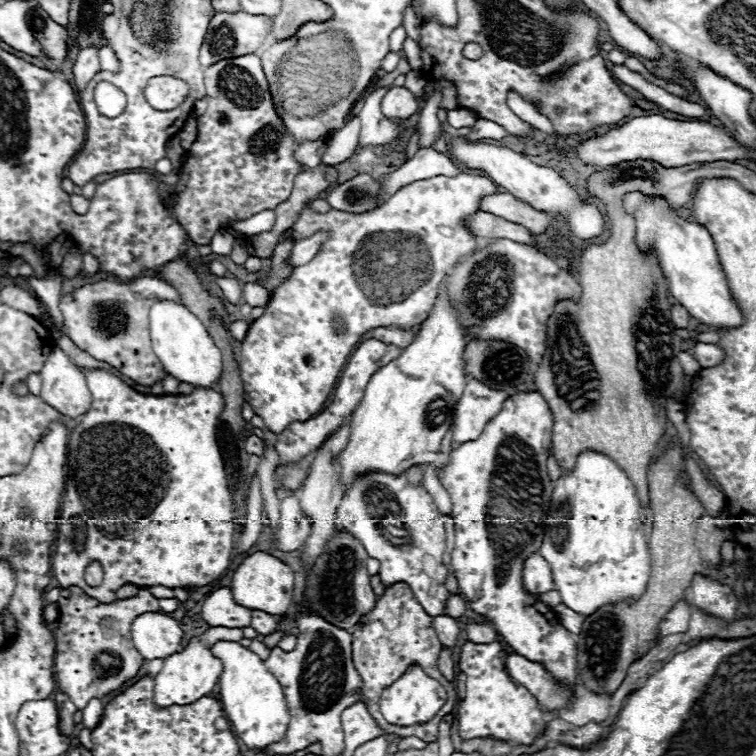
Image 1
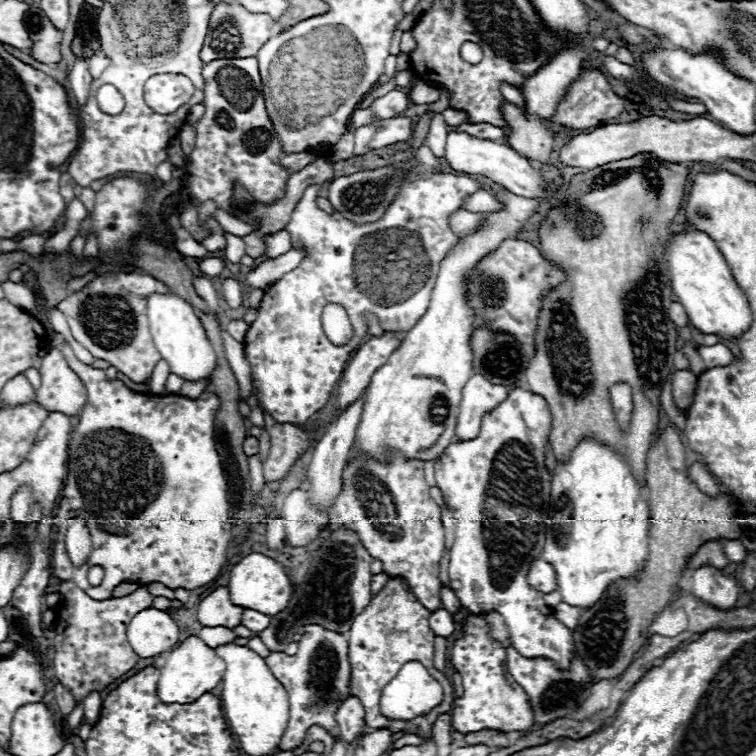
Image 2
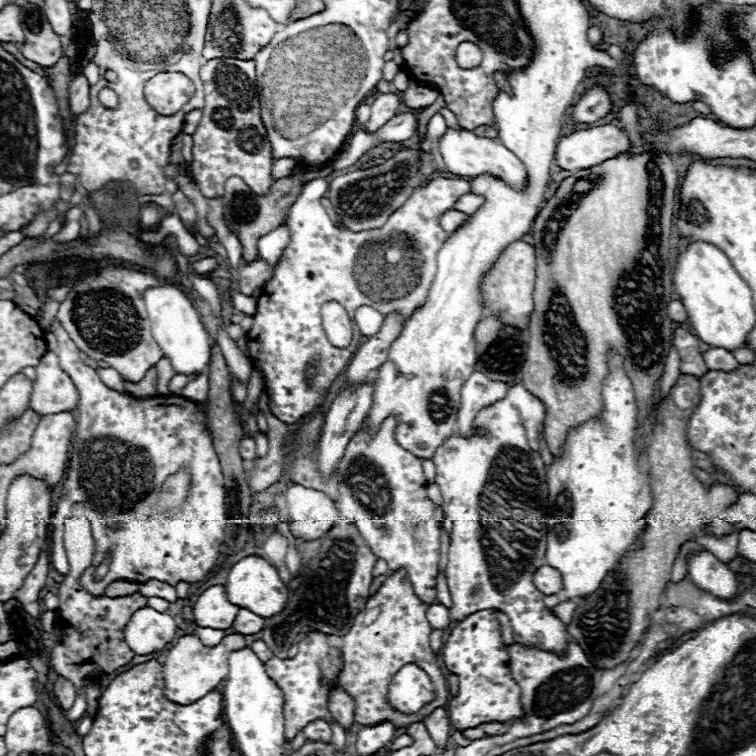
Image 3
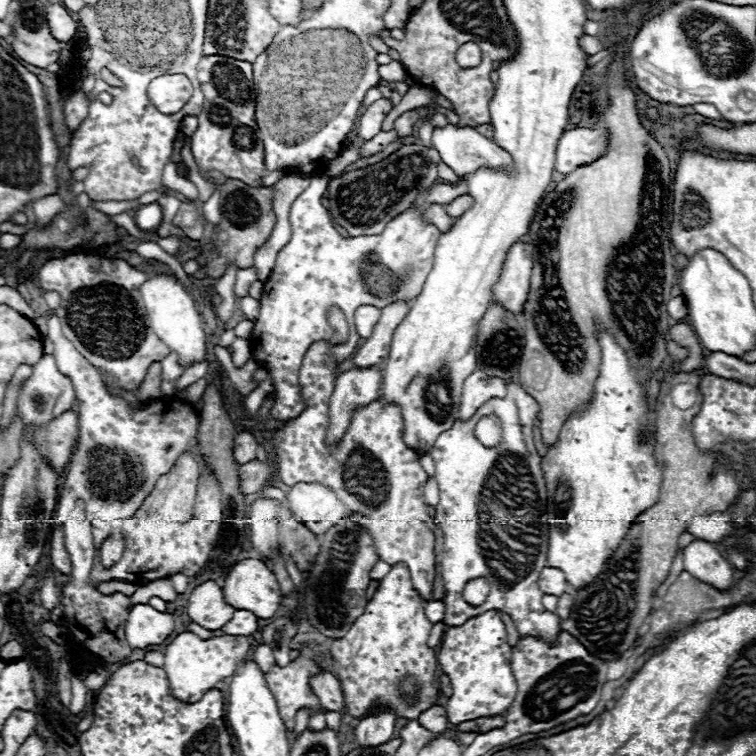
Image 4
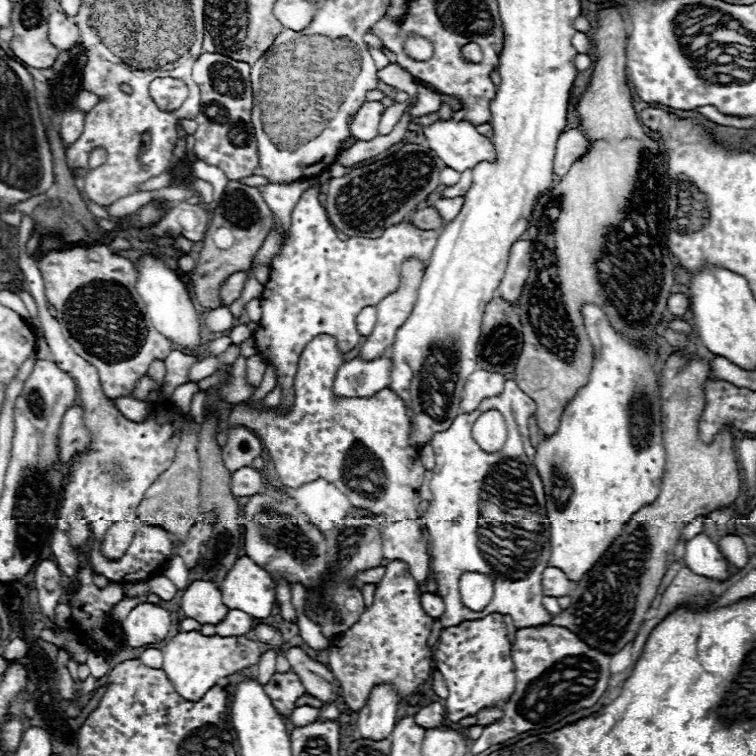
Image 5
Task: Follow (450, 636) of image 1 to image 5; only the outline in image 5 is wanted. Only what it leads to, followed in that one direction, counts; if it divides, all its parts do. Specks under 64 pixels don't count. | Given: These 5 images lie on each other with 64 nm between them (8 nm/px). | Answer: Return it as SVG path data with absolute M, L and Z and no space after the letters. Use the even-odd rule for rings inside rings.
M428 592L422 594L422 608L424 608L424 612L426 612L428 616L432 616L434 620L444 614L444 602L442 602L442 598L436 596L436 594L428 594Z

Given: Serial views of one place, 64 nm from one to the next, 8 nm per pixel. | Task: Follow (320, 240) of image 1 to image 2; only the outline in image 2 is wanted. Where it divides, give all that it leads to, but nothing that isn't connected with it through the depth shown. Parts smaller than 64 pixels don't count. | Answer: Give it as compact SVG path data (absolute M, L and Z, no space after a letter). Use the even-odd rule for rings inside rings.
M294 248L290 250L288 254L276 258L276 260L266 260L266 262L260 262L246 278L244 284L250 284L254 288L268 288L270 282L278 280L280 276L284 276L286 272L294 270L306 256L306 250L302 248Z

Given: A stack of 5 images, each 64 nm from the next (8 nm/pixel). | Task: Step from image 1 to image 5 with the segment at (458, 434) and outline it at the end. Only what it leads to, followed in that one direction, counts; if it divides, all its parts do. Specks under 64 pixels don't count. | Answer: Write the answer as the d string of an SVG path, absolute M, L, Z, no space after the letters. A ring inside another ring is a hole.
M476 370L474 374L470 374L470 378L464 384L460 410L462 412L474 412L484 398L502 394L504 382L506 382L506 378L502 374L492 374L492 372L486 372L486 370Z

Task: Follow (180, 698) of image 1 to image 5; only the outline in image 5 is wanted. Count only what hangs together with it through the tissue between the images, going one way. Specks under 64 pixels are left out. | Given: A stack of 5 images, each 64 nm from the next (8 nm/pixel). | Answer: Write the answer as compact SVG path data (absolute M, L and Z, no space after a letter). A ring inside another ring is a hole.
M180 632L164 648L164 672L174 690L188 702L200 700L220 678L254 666L260 658L256 642L244 636L202 636L198 632Z

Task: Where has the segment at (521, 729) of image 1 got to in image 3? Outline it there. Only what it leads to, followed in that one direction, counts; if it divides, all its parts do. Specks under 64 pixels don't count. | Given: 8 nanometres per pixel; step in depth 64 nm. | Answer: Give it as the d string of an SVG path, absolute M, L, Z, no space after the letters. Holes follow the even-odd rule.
M482 610L470 614L462 622L454 622L450 636L442 648L442 660L450 672L458 676L458 696L454 696L446 710L454 730L476 728L484 722L514 724L514 720L524 718L524 708L520 702L520 686L508 668L508 648L500 638L500 624L492 610Z

